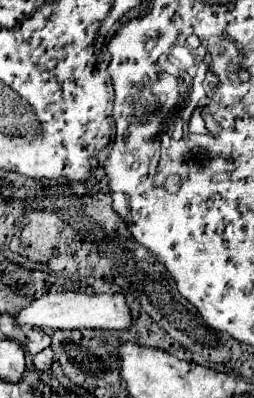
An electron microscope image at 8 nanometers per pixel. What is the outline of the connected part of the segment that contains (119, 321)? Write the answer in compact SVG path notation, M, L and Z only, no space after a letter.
M56 293L56 295L42 295L28 307L20 311L16 317L16 325L24 327L52 327L52 329L102 329L102 331L124 331L132 327L132 315L126 303L126 297L120 293L102 293L102 295L88 295L88 293Z

